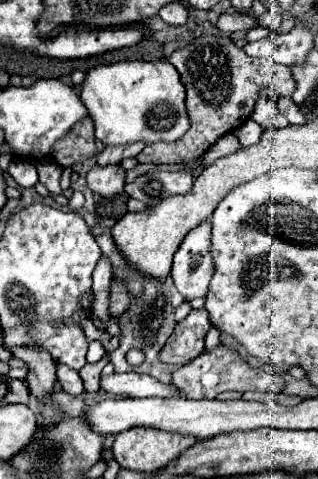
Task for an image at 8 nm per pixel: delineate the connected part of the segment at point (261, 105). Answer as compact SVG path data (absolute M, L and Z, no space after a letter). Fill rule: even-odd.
M272 89L262 91L262 93L260 93L260 99L256 101L256 107L254 107L252 115L250 115L256 123L260 123L260 125L264 127L264 131L280 129L280 125L278 125L276 99L278 99L278 95L276 95Z

